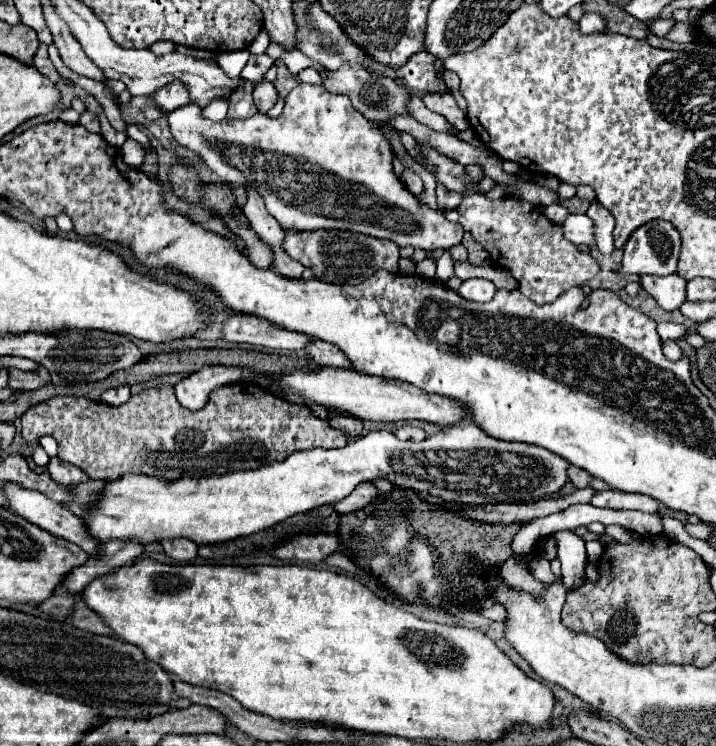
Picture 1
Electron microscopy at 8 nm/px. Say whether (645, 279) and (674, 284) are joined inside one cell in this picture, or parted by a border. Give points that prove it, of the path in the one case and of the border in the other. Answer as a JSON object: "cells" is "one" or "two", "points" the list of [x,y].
{"cells":"one","points":[[654,291]]}

